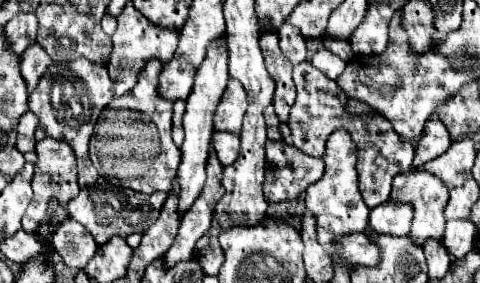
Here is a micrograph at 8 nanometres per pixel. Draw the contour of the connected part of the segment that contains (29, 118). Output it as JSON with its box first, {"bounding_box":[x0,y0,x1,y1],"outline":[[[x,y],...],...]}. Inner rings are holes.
{"bounding_box":[16,111,38,153],"outline":[[[32,111],[22,115],[22,119],[18,123],[18,141],[16,141],[16,147],[18,147],[20,153],[34,151],[34,145],[36,145],[34,131],[36,131],[36,127],[38,127],[38,117]]]}

